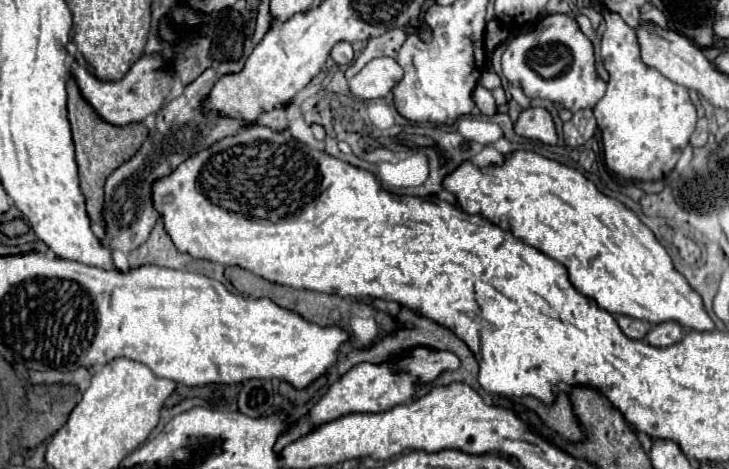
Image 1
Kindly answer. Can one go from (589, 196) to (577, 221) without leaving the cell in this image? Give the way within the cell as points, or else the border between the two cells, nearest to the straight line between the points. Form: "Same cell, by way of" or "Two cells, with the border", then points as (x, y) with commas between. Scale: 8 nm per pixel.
Same cell, by way of (588, 202)

